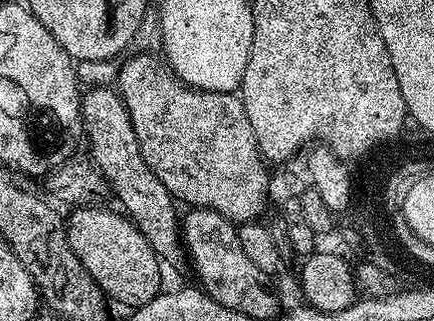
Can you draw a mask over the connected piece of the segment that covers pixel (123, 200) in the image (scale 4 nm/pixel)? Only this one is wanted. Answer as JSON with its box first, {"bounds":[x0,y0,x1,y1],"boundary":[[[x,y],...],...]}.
{"bounds":[81,86,185,266],"boundary":[[[114,86],[91,87],[88,91],[86,88],[81,95],[81,110],[85,143],[86,146],[87,143],[91,146],[89,158],[107,179],[110,194],[119,198],[118,206],[134,223],[135,228],[147,238],[153,253],[164,264],[181,266],[185,263],[185,248],[181,238],[181,219],[178,214],[175,216],[176,204],[165,185],[161,185],[161,181],[153,173],[153,169],[145,165],[145,157],[141,157],[131,118],[118,90]]]}

